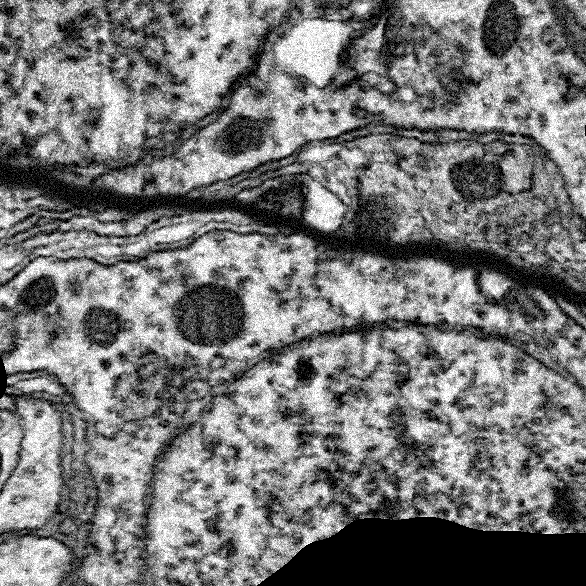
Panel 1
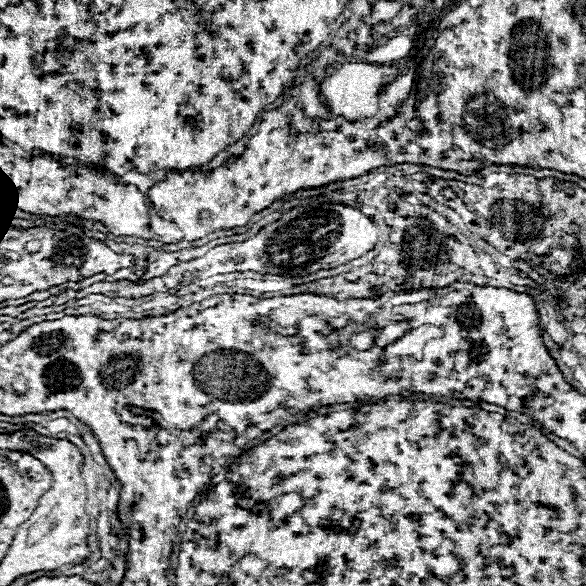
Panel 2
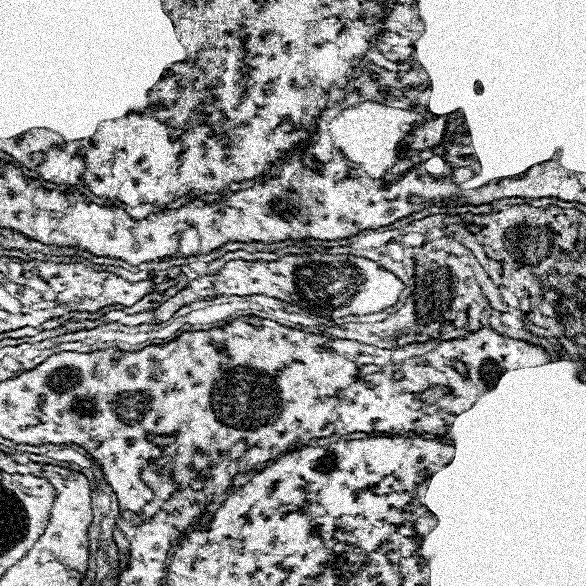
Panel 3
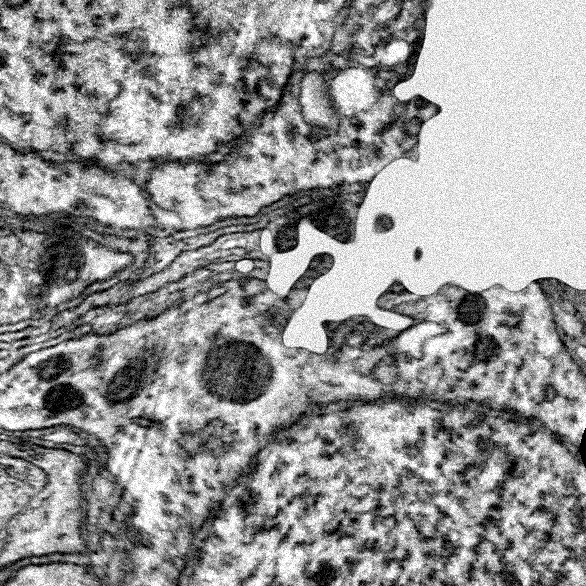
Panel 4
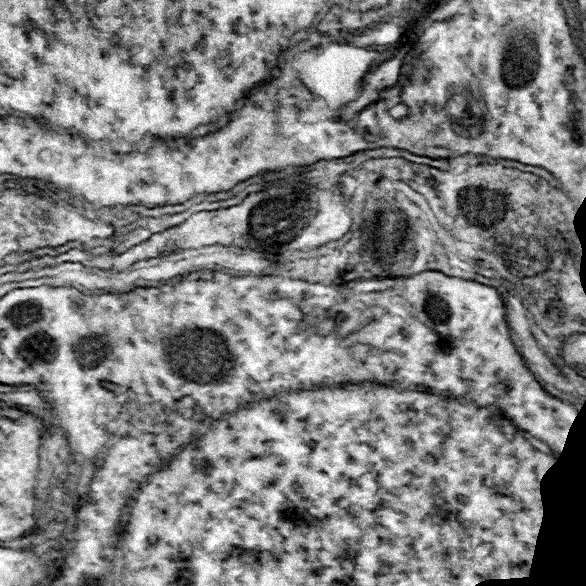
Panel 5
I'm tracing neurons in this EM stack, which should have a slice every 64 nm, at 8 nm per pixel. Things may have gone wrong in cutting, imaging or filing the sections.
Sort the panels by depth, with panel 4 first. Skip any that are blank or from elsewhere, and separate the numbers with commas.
4, 2, 5, 3, 1

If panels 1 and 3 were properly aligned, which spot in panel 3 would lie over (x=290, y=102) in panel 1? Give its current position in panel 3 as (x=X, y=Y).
(x=343, y=189)

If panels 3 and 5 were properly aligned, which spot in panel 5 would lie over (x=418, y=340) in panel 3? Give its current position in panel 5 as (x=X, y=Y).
(x=362, y=278)

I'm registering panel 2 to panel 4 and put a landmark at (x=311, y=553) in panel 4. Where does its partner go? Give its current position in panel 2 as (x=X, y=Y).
(x=307, y=544)

